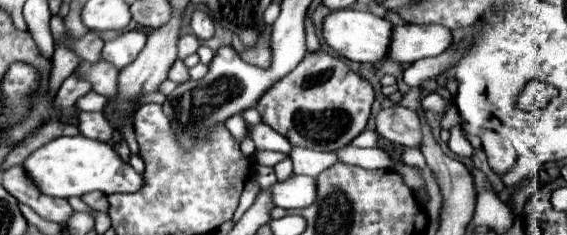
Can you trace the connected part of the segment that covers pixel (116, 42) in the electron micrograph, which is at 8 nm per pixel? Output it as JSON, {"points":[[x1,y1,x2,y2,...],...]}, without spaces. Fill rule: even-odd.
{"points":[[124,31,120,37,108,41,102,49,102,61,112,63,116,69,124,69,138,57,138,53,146,47,144,31]]}

